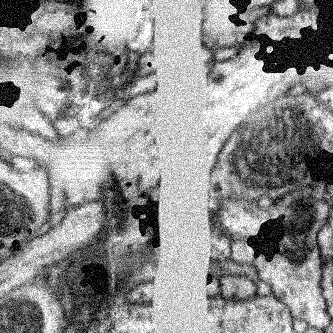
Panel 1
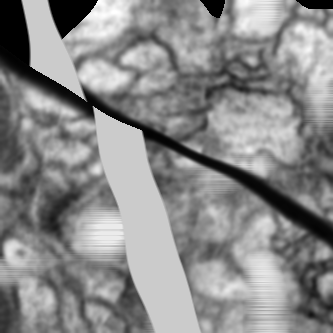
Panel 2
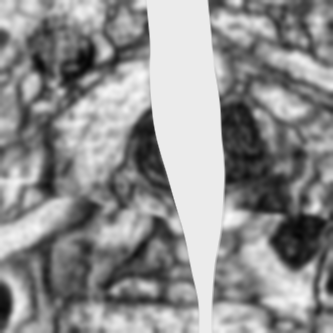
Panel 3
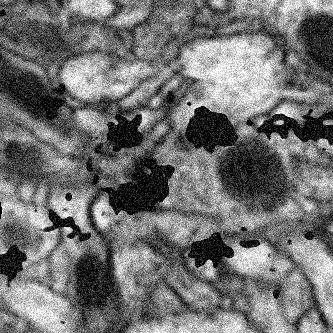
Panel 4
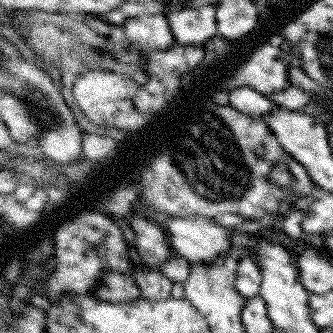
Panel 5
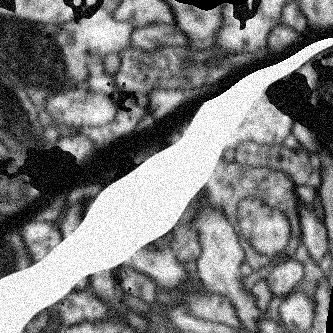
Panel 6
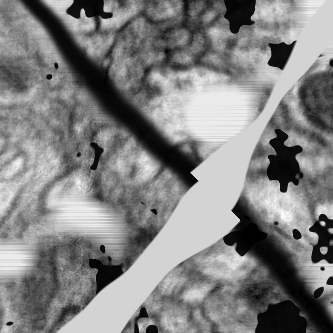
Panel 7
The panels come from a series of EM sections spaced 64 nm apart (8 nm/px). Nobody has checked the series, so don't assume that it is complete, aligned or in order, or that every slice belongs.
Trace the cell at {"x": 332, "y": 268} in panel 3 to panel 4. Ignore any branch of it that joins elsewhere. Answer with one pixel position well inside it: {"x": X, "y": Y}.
{"x": 310, "y": 326}

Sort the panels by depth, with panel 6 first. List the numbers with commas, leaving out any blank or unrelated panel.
6, 2, 4, 5, 7, 1, 3

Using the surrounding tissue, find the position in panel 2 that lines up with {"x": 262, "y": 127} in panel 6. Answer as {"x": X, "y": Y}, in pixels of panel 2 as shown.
{"x": 282, "y": 151}

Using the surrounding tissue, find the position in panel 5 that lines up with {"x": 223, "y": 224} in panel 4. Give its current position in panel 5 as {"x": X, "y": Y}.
{"x": 177, "y": 203}

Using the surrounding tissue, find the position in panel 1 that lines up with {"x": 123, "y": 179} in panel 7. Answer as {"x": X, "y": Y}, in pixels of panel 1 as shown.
{"x": 135, "y": 170}

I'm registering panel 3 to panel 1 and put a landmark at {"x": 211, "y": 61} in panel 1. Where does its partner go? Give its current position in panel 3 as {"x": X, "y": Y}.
{"x": 115, "y": 60}

